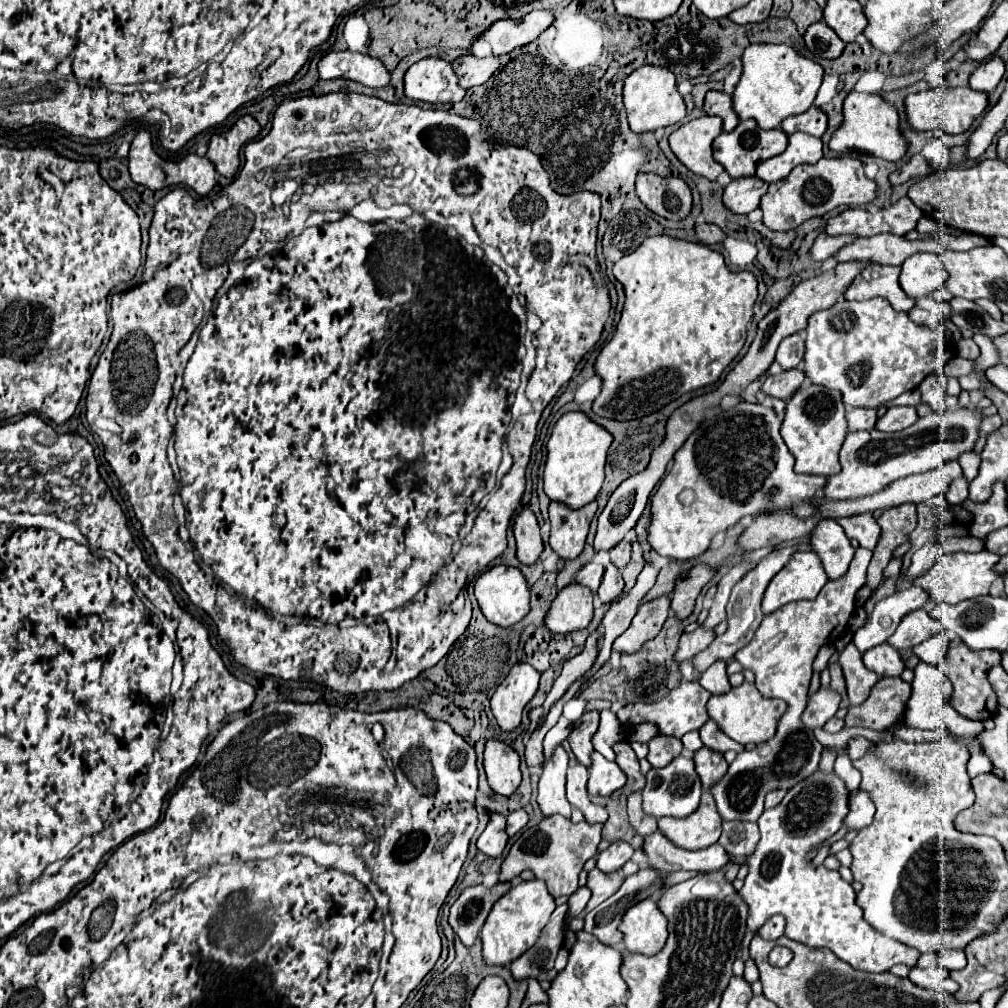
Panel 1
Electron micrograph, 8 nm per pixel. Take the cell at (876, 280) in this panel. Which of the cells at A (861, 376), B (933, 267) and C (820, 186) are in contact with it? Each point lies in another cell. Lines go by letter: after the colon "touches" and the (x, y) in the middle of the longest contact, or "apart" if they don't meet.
A: touches (876, 297)
B: touches (901, 286)
C: apart

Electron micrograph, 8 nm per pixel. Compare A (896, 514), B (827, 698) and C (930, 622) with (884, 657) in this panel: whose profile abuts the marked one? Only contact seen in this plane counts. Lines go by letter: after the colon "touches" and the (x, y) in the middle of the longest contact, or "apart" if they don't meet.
A: apart
B: apart
C: touches (893, 646)

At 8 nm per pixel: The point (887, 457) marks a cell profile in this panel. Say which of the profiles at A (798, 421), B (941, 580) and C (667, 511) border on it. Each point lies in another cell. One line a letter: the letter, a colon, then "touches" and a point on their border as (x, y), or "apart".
A: touches (838, 457)
B: apart
C: touches (823, 486)

